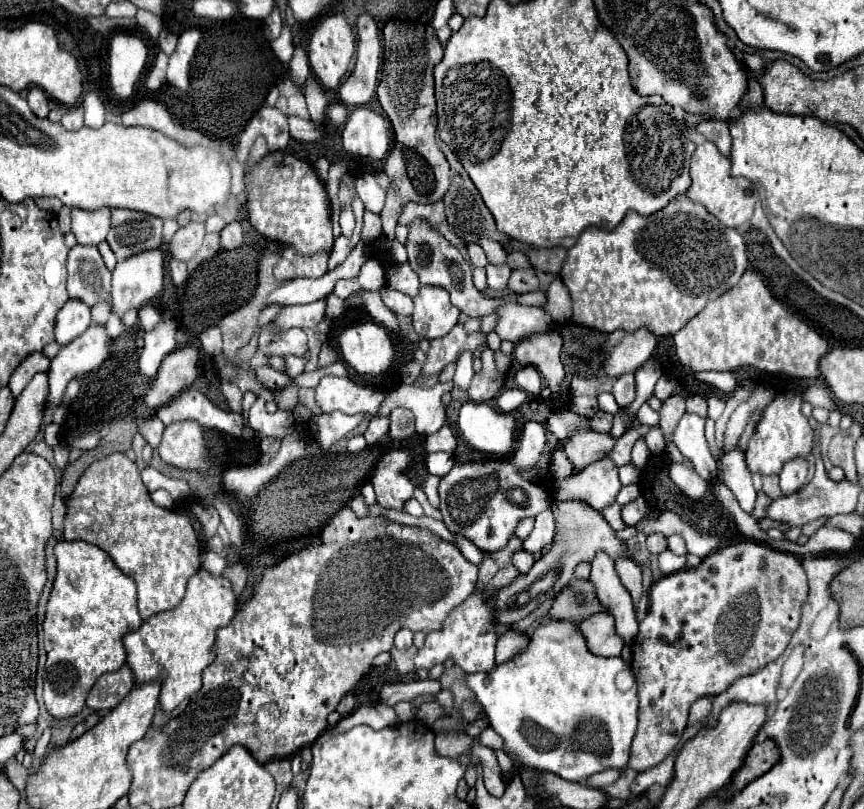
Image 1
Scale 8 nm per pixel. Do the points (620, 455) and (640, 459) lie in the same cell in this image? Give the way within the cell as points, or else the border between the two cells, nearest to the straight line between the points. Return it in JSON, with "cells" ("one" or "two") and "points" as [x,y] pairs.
{"cells":"two","points":[[633,465],[632,448],[635,444],[635,441],[641,438]]}

